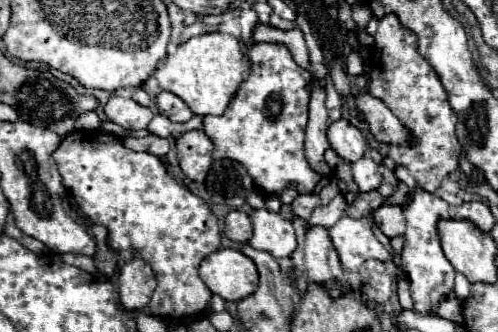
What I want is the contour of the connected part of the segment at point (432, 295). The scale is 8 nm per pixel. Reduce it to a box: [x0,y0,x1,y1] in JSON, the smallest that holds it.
[402,187,454,315]

